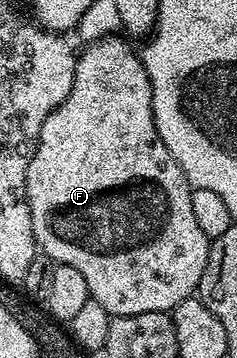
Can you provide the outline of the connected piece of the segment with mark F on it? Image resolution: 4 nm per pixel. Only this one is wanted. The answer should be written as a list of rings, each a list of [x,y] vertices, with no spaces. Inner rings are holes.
[[[119,35],[105,36],[100,41],[90,42],[84,48],[87,50],[78,54],[73,75],[73,91],[69,91],[65,103],[61,103],[61,107],[57,107],[57,111],[53,111],[41,127],[39,142],[27,172],[27,202],[33,219],[35,244],[41,250],[42,256],[48,257],[56,265],[74,267],[84,277],[91,300],[101,303],[101,307],[105,307],[105,311],[112,317],[145,315],[145,311],[171,313],[185,299],[196,296],[211,246],[205,231],[201,231],[201,226],[193,215],[193,186],[185,179],[185,171],[177,167],[177,159],[169,155],[169,147],[161,143],[161,135],[157,135],[155,130],[153,95],[143,58],[136,50],[135,53],[131,50],[130,40],[127,42],[122,39],[127,40]]]

